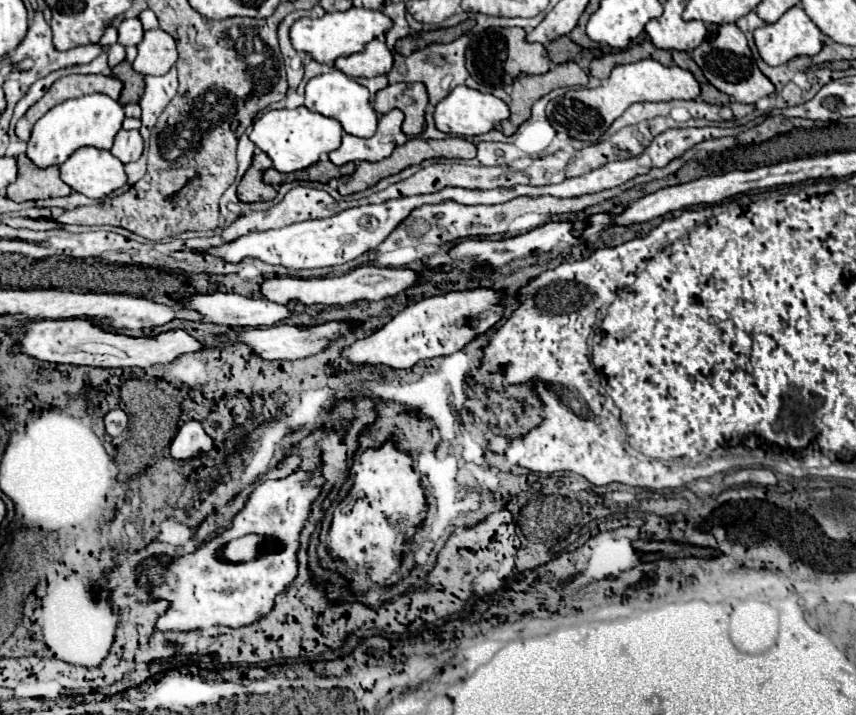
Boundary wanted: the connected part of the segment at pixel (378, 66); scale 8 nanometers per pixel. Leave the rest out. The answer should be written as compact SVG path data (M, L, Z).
M374 38L372 42L366 44L362 52L346 56L346 58L338 58L334 66L352 78L372 78L372 76L390 72L392 52L382 40Z

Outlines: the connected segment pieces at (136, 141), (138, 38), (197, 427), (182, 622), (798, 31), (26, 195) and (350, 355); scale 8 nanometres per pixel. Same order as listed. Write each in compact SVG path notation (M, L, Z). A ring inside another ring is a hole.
M120 130L118 136L114 138L114 146L110 148L110 152L116 158L120 158L124 164L128 164L140 158L142 148L144 148L144 140L138 130Z
M128 18L122 20L118 26L118 42L122 46L138 46L144 38L144 30L138 18Z
M192 420L178 430L178 436L172 442L170 454L176 460L190 460L210 452L212 448L214 448L214 440L204 432L202 422Z
M320 468L312 472L296 470L286 478L264 480L252 490L244 508L232 518L232 526L222 530L212 540L202 542L192 554L174 556L168 560L148 556L142 560L138 586L150 584L150 600L166 600L170 604L168 610L156 620L156 628L160 632L192 632L212 626L242 628L264 618L274 608L276 596L284 594L298 576L296 554L300 548L300 532L306 528L312 514L312 504L320 496L324 484L326 478L322 476ZM248 534L258 534L264 538L266 550L262 554L254 554L254 558L248 562L232 562L222 558L222 546L228 546Z
M792 6L778 22L756 28L754 40L756 40L756 48L762 56L762 60L770 66L778 66L778 64L786 64L788 60L792 60L796 56L816 56L822 50L820 34L822 34L820 28L808 18L808 14L800 6Z
M26 154L18 156L18 178L6 188L6 196L14 202L68 196L70 192L72 188L62 182L58 166L38 168Z
M476 288L466 292L448 292L442 296L424 298L400 310L388 324L372 334L356 340L342 350L342 358L354 366L388 366L394 370L412 368L418 360L448 356L468 344L476 334L484 334L502 318L500 298L504 292Z

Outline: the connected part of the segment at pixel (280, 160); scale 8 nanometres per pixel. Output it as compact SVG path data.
M300 106L294 110L284 108L284 110L264 112L260 120L254 124L254 130L250 132L250 140L270 156L278 172L294 172L316 164L322 154L328 154L334 148L338 148L342 134L344 128L338 120L326 118L318 112L308 110L306 106Z

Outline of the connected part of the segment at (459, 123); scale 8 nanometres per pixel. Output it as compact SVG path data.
M456 86L446 98L442 98L434 110L434 122L436 128L446 132L446 134L454 134L454 136L478 136L484 132L490 132L492 128L498 128L502 120L506 120L510 116L510 110L506 106L506 102L502 102L500 98L496 98L494 94L484 94L480 90L468 88L468 86Z

